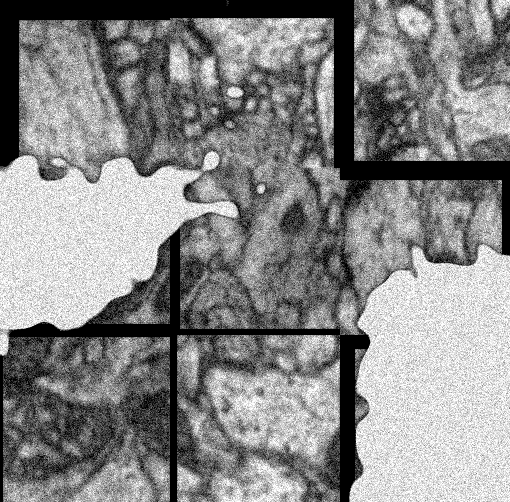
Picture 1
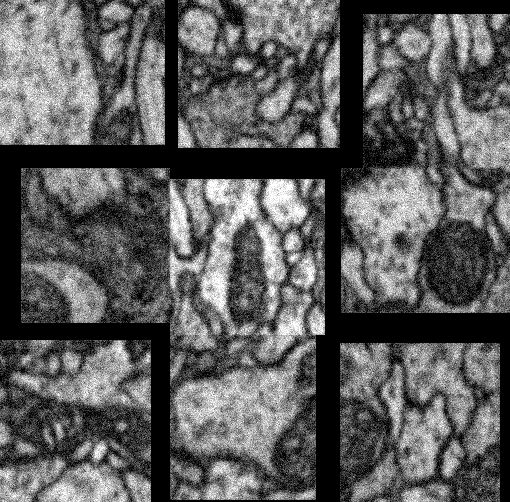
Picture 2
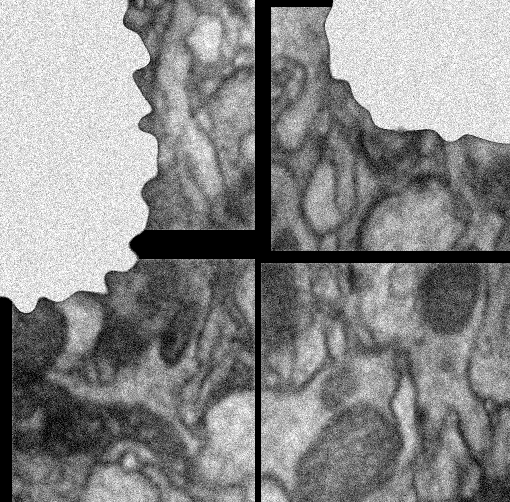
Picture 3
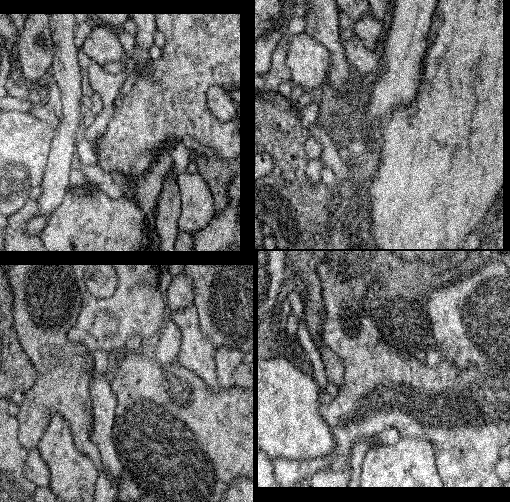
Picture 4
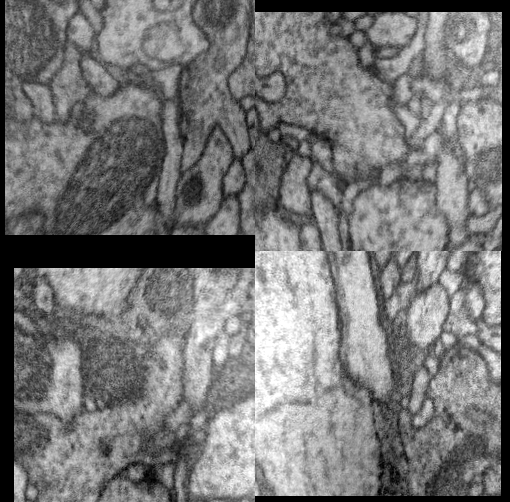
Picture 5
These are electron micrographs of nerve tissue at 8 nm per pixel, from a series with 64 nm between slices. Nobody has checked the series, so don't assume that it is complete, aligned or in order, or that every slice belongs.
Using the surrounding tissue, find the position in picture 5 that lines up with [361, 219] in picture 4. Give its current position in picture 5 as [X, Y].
[381, 472]

